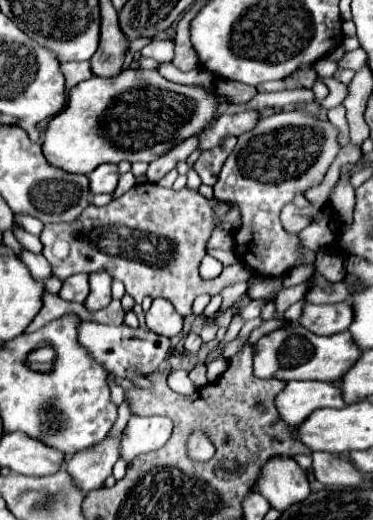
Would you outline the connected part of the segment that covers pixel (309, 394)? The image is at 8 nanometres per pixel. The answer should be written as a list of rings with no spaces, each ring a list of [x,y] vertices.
[[[288,381],[288,387],[278,395],[276,407],[286,423],[300,425],[312,411],[322,407],[346,407],[342,391],[334,383],[322,381]]]

